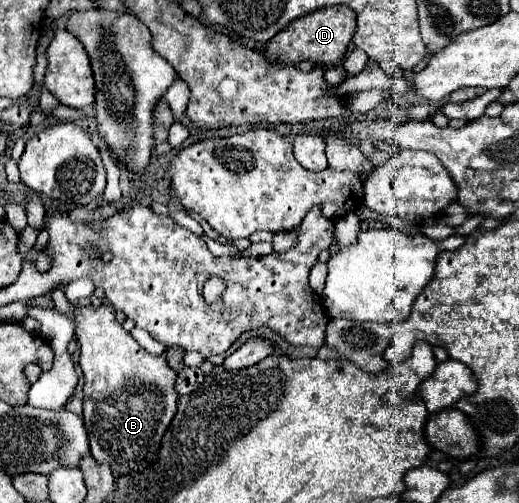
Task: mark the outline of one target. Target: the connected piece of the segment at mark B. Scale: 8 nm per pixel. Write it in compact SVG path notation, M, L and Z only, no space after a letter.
M60 287L50 297L56 311L70 313L76 321L74 335L80 345L80 367L84 373L82 419L92 457L98 463L108 463L114 475L128 475L146 467L156 459L162 435L176 413L176 371L168 365L166 355L150 355L142 349L118 323L110 305L78 307L66 299Z

